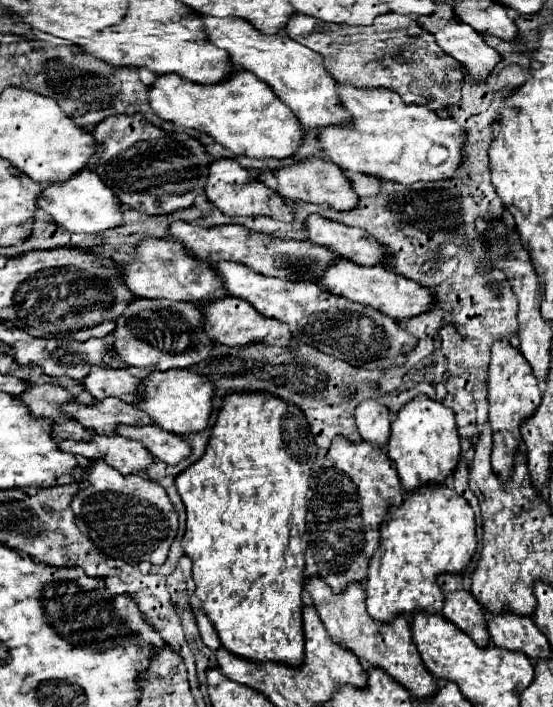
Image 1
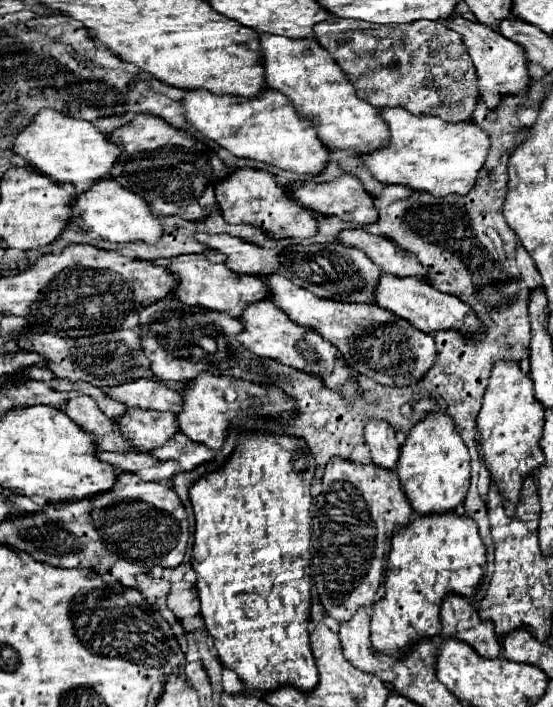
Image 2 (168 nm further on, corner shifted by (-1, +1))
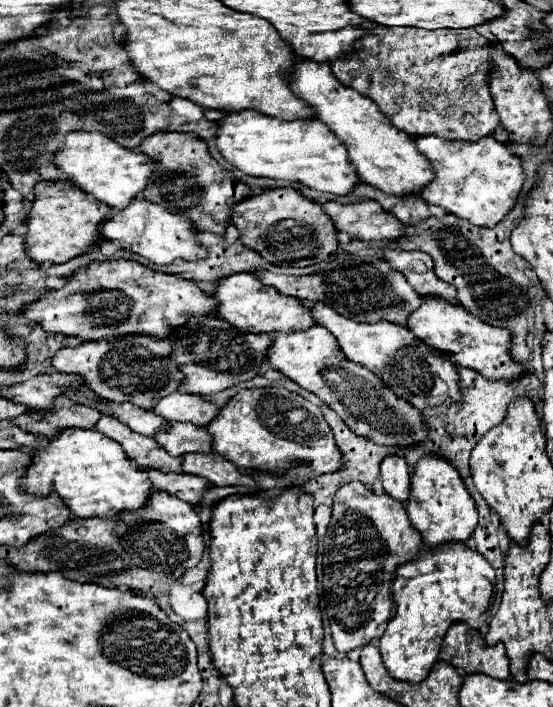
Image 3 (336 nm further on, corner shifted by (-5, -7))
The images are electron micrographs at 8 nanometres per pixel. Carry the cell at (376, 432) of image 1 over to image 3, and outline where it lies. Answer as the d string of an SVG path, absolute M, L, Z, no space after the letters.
M400 456L384 458L380 466L380 478L384 484L384 492L394 500L406 502L410 498L410 472Z

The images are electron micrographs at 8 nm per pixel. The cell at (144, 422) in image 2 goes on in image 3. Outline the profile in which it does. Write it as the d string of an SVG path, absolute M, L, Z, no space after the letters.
M174 422L168 432L160 432L154 436L154 440L166 448L172 456L182 456L190 452L210 452L210 432L206 428L198 428L194 424L182 424Z

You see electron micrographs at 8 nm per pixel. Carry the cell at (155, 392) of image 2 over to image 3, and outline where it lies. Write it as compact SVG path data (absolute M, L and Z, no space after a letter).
M176 392L172 396L158 400L152 412L170 422L192 422L196 426L206 426L210 424L210 420L214 420L214 416L218 416L220 408L204 400L202 396Z

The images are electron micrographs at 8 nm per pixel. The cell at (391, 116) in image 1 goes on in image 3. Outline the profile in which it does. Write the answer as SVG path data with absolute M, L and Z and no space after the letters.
M491 135L478 142L444 142L438 136L420 136L416 138L416 146L430 158L436 170L434 182L420 194L428 204L442 206L454 216L484 228L494 228L514 208L526 178L522 162Z

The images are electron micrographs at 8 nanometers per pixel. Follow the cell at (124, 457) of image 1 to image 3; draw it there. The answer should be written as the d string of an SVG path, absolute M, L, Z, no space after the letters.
M150 470L148 472L154 490L164 490L170 492L172 496L178 496L180 500L186 500L188 504L202 504L202 496L206 494L206 488L212 488L208 480L202 480L200 476L194 474L164 474L160 470Z

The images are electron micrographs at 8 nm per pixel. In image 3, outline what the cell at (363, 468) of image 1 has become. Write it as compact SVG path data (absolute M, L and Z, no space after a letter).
M360 482L346 484L334 496L334 512L328 532L324 536L324 556L318 556L318 592L320 592L320 610L328 618L332 628L332 638L338 652L350 652L370 644L370 640L382 638L382 632L392 618L392 588L394 572L400 564L406 564L418 558L422 548L422 536L408 520L404 504L392 500L390 496L376 496L370 488Z

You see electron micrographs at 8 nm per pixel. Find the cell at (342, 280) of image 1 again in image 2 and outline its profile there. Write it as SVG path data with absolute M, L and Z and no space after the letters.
M384 274L374 288L374 304L378 304L384 310L390 310L392 314L396 314L400 318L406 318L414 328L418 328L426 334L432 334L436 330L454 328L464 334L476 336L480 330L480 322L468 304L464 304L462 300L458 300L452 294L438 292L424 278L414 278L414 276L412 278L398 278L392 274Z

